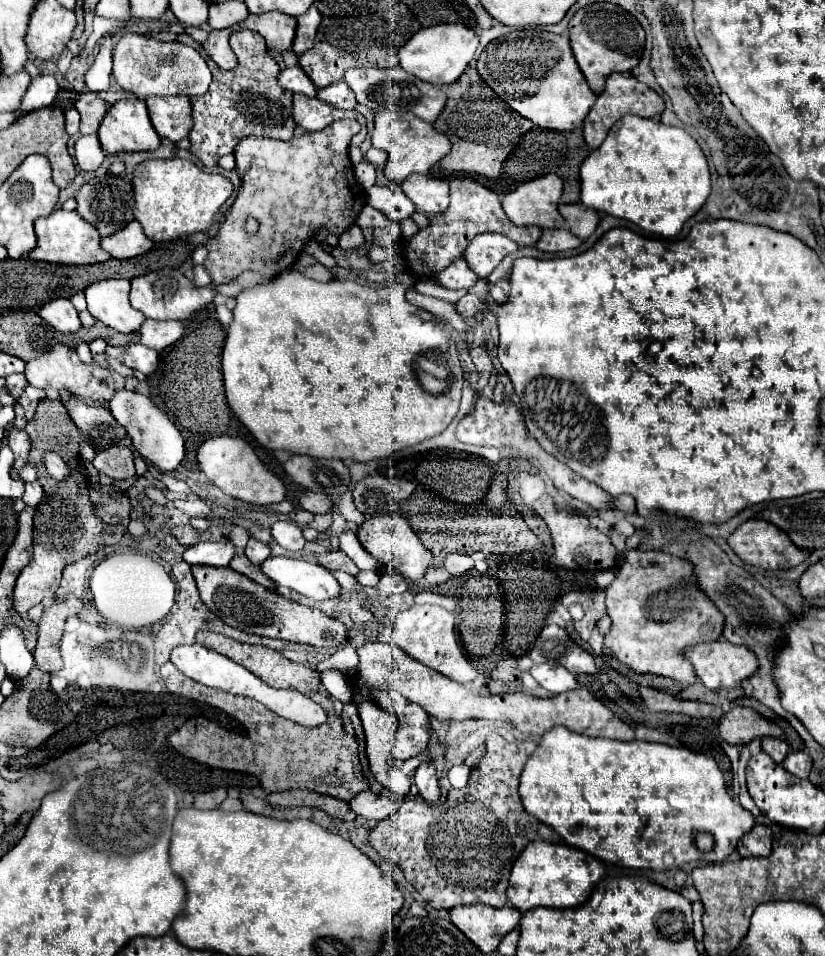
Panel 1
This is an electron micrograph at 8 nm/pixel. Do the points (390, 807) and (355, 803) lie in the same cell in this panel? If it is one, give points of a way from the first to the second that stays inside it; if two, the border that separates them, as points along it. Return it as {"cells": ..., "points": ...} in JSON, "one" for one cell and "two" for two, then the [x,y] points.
{"cells":"one","points":[[373,813]]}

